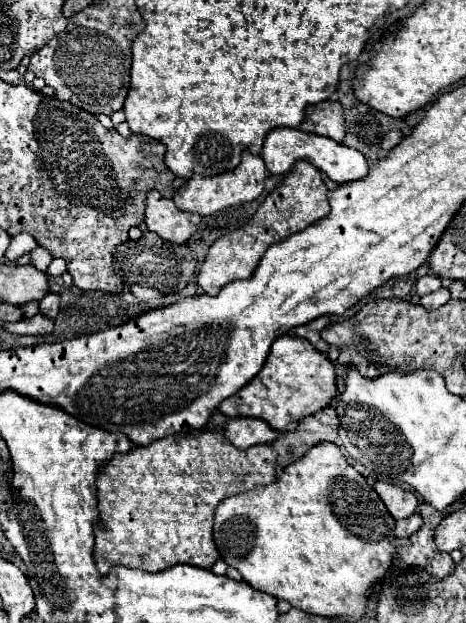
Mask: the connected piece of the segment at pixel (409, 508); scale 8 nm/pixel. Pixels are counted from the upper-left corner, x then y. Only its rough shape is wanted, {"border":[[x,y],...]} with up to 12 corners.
{"border":[[377,481],[373,489],[393,519],[411,517],[419,505],[409,489]]}

